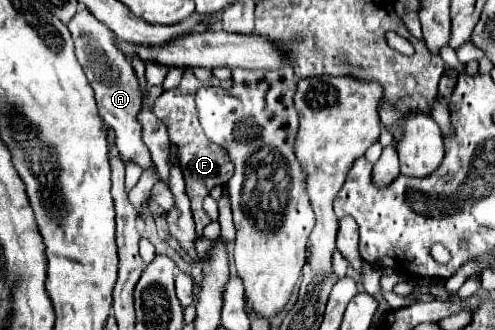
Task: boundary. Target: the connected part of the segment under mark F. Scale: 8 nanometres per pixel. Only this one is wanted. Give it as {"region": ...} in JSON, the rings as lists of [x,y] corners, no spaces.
{"region":[[[185,71],[179,87],[171,89],[171,91],[165,91],[157,101],[155,101],[155,107],[153,107],[153,113],[167,125],[167,131],[169,131],[169,139],[173,141],[173,145],[177,147],[177,155],[179,155],[179,163],[181,163],[181,169],[183,169],[183,177],[185,177],[185,183],[187,183],[187,195],[191,199],[191,211],[193,211],[193,219],[195,219],[195,231],[197,235],[203,233],[205,225],[211,223],[209,215],[203,211],[201,203],[203,199],[209,195],[209,191],[217,185],[227,185],[231,175],[233,175],[233,163],[229,159],[229,155],[225,153],[223,147],[217,147],[215,143],[211,143],[199,121],[197,121],[197,111],[195,111],[195,91],[201,87],[201,81],[191,73],[191,71]]]}

